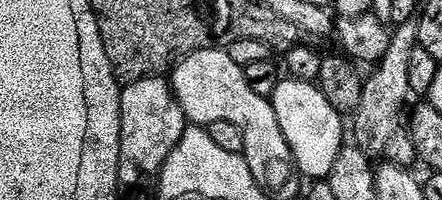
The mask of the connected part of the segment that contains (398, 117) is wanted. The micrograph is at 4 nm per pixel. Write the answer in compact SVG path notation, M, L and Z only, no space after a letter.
M414 22L405 23L389 40L384 57L376 64L373 69L375 71L363 87L353 129L358 143L365 149L364 152L370 156L383 155L389 160L386 162L407 169L419 157L410 131L410 118L405 111L405 103L412 94L410 67L413 52L418 46L418 28Z

